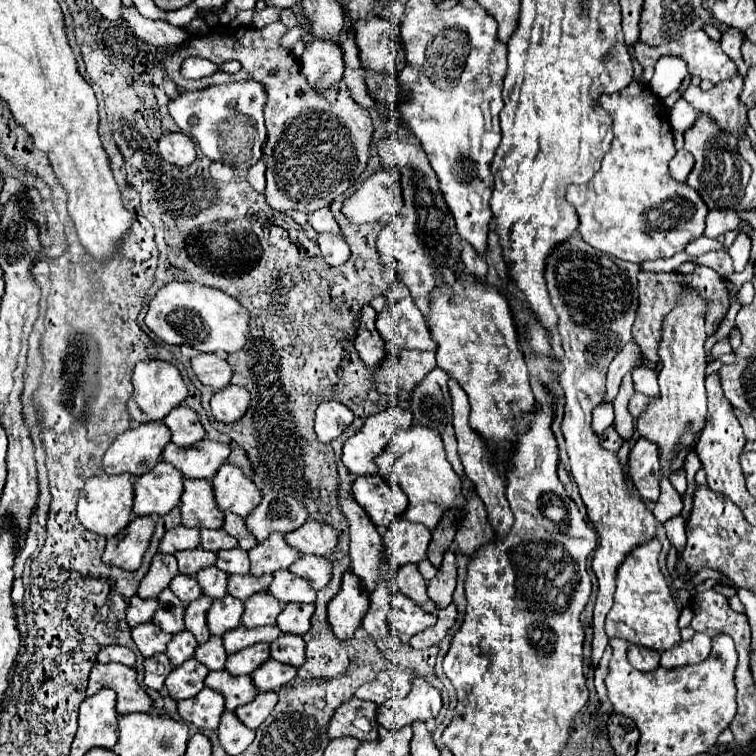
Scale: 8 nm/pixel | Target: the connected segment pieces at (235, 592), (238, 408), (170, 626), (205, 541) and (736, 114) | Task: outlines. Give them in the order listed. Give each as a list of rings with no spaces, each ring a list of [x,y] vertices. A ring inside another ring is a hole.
[[[244,574],[244,576],[228,576],[228,594],[232,594],[238,600],[246,600],[248,596],[256,594],[256,592],[264,592],[268,590],[272,582],[272,574],[264,574],[264,576],[252,576],[252,574]]]
[[[226,386],[220,392],[216,392],[210,400],[212,414],[218,422],[236,422],[244,416],[246,408],[250,404],[250,394],[242,386]]]
[[[168,588],[158,596],[158,602],[160,602],[160,606],[158,606],[152,622],[168,634],[182,632],[184,630],[184,608],[186,608],[184,602],[180,602]]]
[[[202,530],[202,548],[204,550],[224,550],[224,548],[236,548],[238,542],[224,530]]]
[[[742,76],[716,84],[708,92],[700,92],[700,86],[690,84],[682,98],[688,100],[696,110],[712,116],[712,120],[728,134],[742,140],[746,136],[746,108],[740,104],[738,96],[742,92]]]

